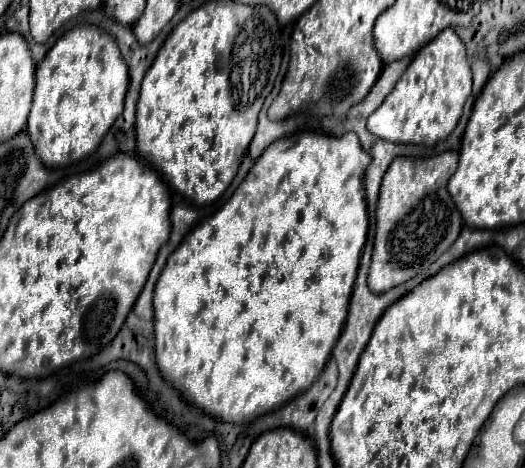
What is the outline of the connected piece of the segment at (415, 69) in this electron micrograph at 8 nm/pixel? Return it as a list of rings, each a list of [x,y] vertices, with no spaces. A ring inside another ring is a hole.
[[[443,29],[429,45],[423,45],[405,69],[389,97],[367,119],[367,131],[391,143],[435,145],[445,139],[461,119],[463,105],[471,95],[471,67],[461,37]]]

